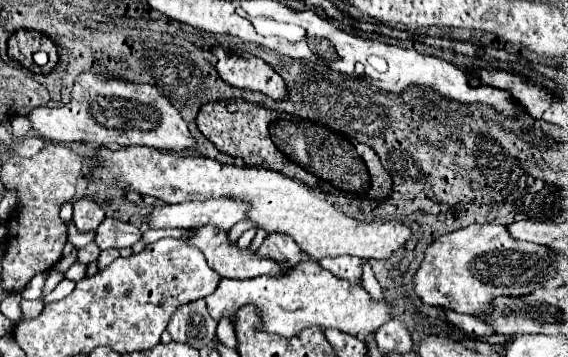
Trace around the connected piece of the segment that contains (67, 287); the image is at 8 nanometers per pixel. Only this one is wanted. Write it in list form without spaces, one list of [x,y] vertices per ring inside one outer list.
[[[64,279],[62,283],[58,283],[58,287],[52,291],[52,293],[48,293],[46,297],[44,297],[44,303],[52,303],[52,301],[60,301],[60,299],[64,299],[66,295],[70,295],[72,291],[74,291],[74,281],[70,281],[70,279]]]

